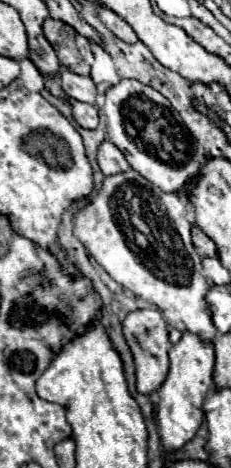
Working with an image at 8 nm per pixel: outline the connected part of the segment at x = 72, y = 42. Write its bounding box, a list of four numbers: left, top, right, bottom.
[44,18,92,76]

